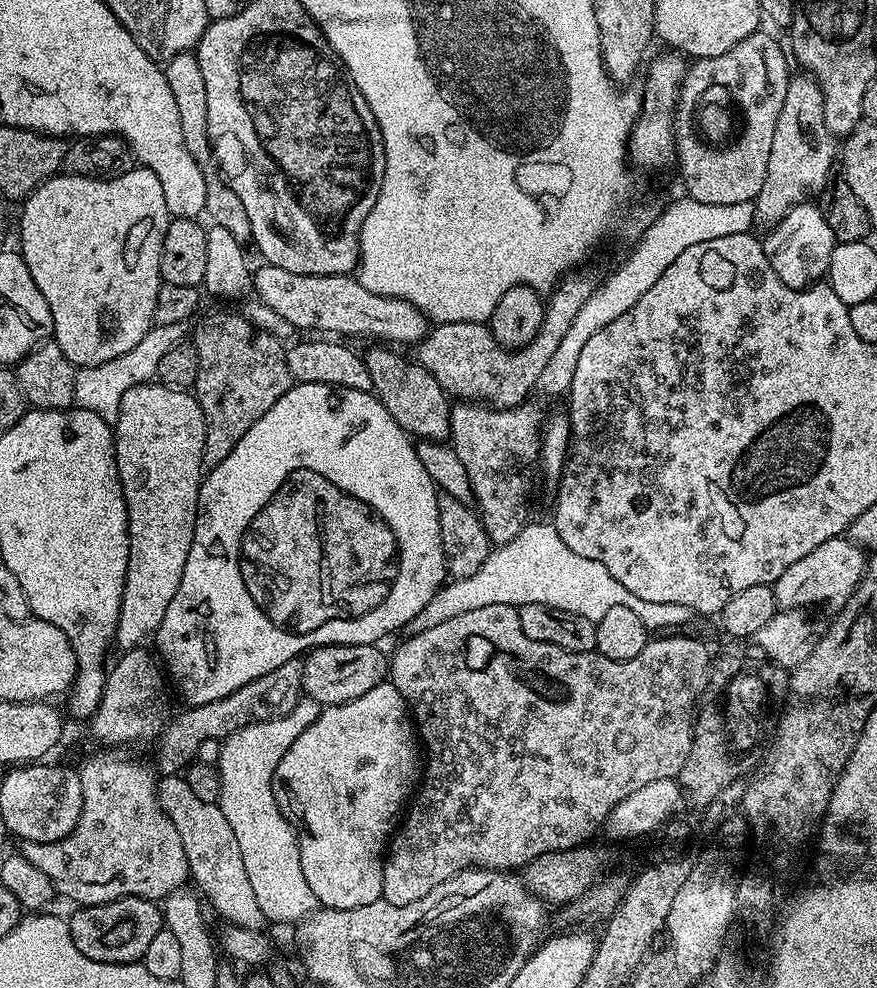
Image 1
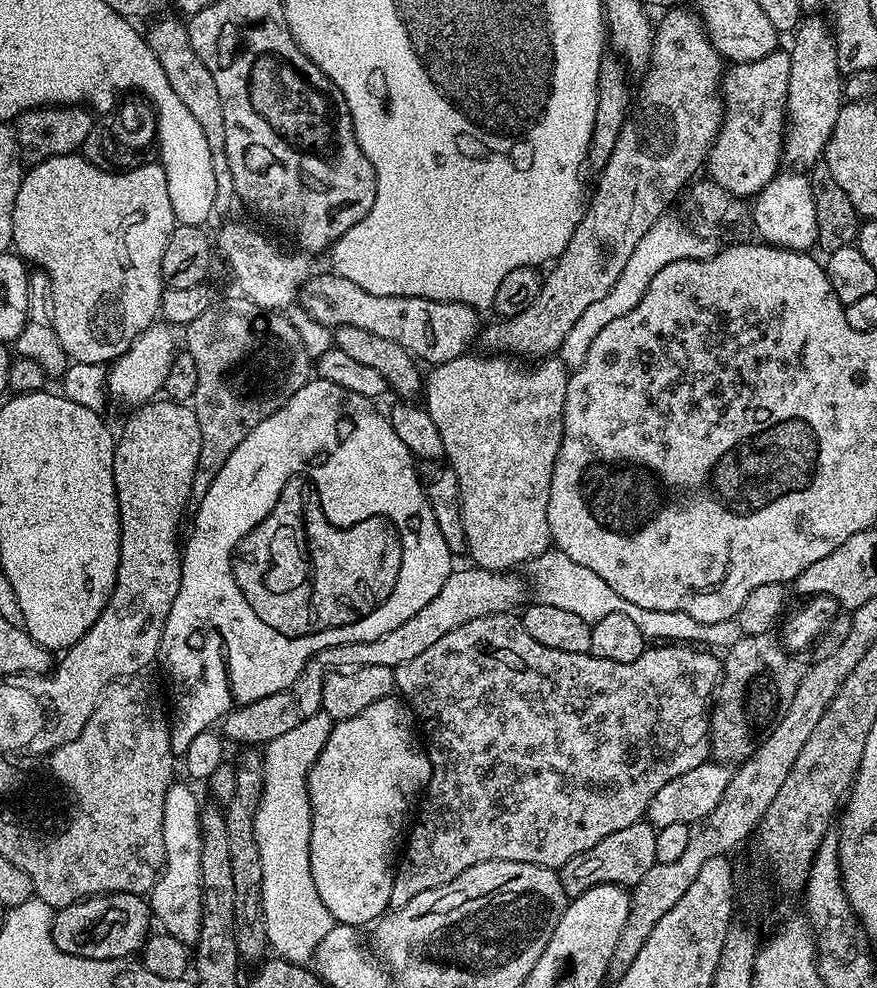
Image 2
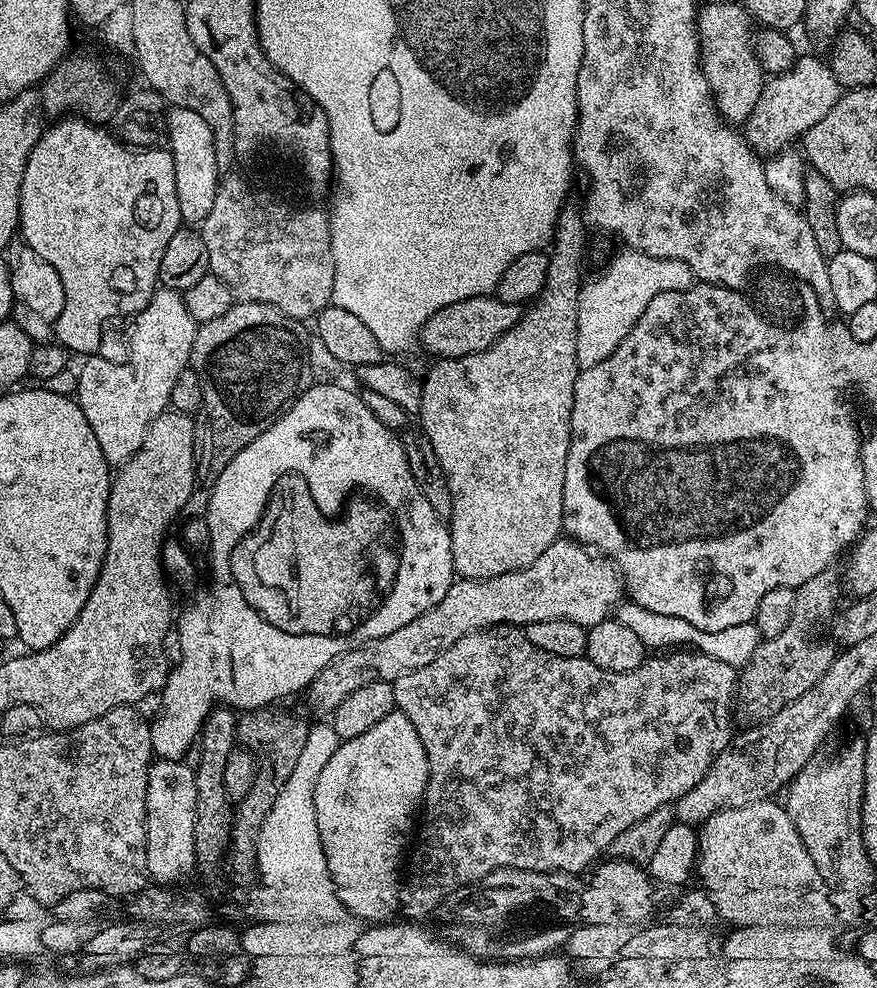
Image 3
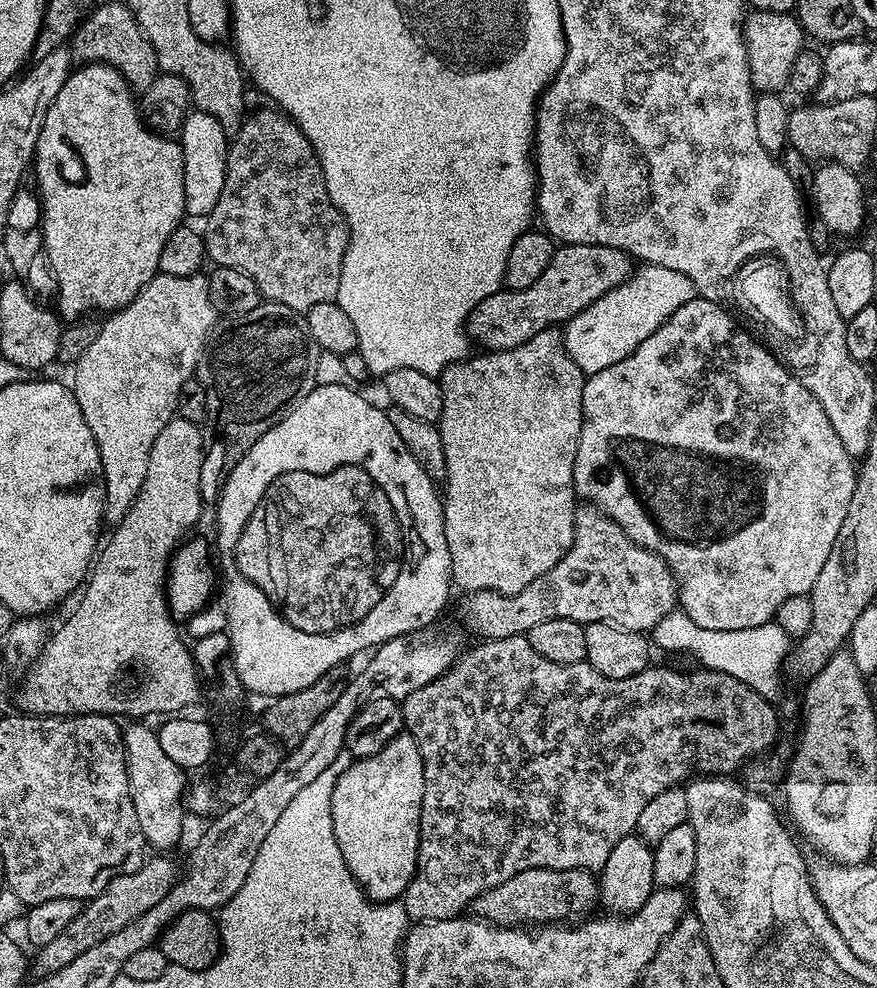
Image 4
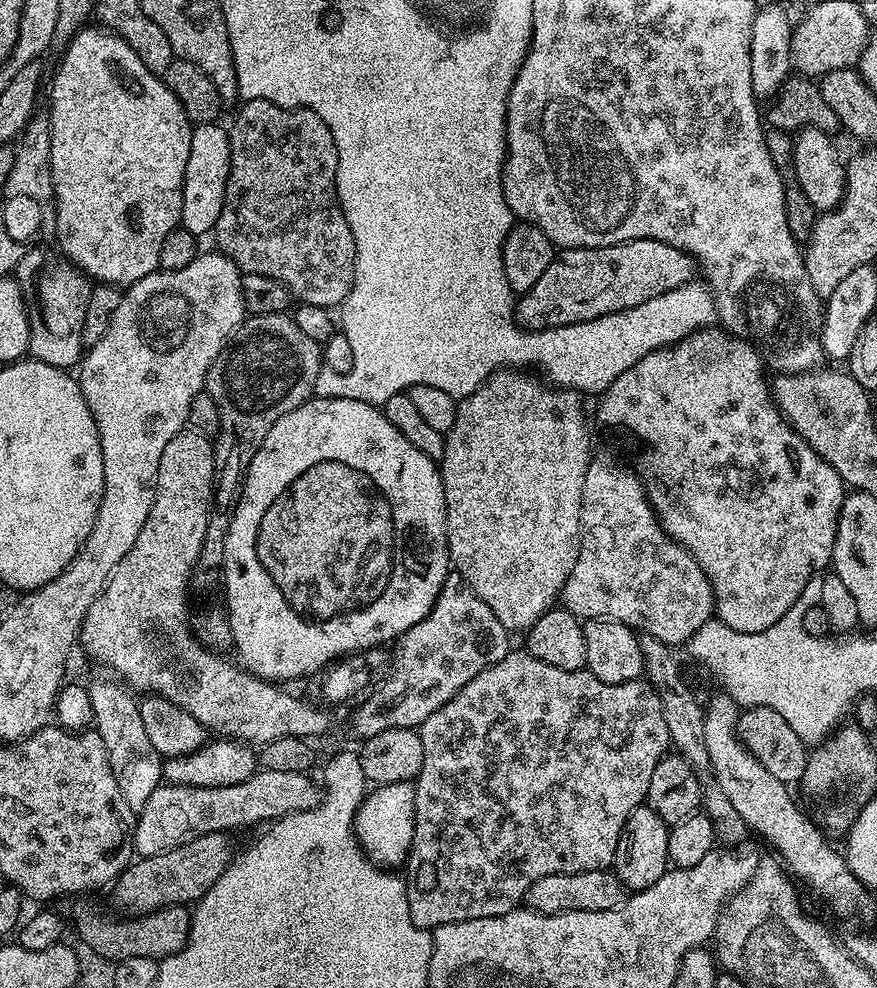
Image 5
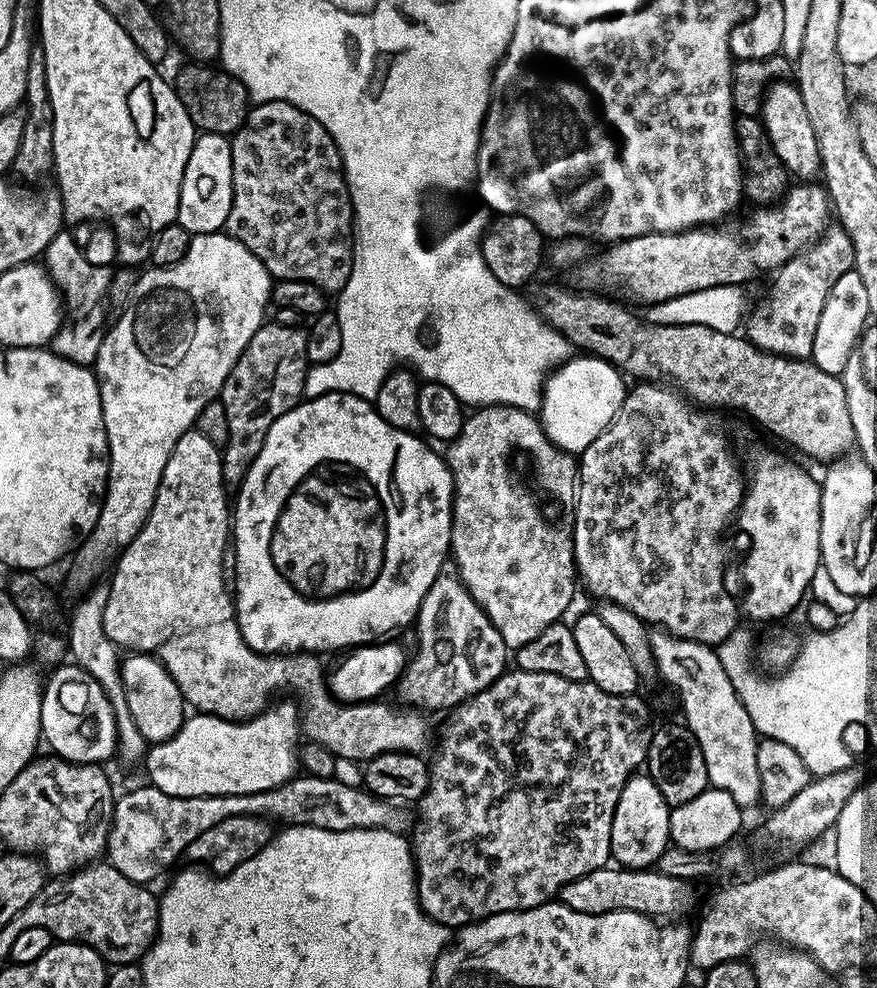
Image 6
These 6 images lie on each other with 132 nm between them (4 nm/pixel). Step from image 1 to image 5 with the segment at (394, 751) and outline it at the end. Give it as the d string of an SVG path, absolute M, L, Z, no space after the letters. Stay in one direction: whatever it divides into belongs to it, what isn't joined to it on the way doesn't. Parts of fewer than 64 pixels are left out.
M411 783L381 784L373 787L365 795L364 801L356 809L354 831L356 840L360 843L360 850L367 854L369 861L379 864L381 868L396 870L407 861L408 851L412 849L414 838L414 822L416 821L416 789Z

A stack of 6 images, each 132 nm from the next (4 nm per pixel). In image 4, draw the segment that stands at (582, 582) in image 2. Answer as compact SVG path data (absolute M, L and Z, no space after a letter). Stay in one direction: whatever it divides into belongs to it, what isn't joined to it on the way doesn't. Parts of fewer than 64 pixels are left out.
M673 610L670 614L666 614L666 618L662 618L662 622L658 622L658 626L652 629L650 633L650 640L651 640L651 643L655 645L655 647L657 644L657 646L660 647L661 650L664 652L693 652L693 654L696 655L697 658L700 659L702 663L704 663L701 665L703 665L703 667L707 669L707 671L721 672L722 674L730 674L730 678L738 678L738 682L746 682L746 686L750 686L750 690L754 690L758 694L762 694L763 696L765 696L767 700L770 700L770 701L775 701L777 699L776 695L778 695L780 692L780 672L782 676L782 669L785 667L786 661L788 659L788 654L790 651L790 637L785 632L783 632L782 629L780 629L780 627L777 626L777 624L775 624L775 622L769 622L767 624L763 624L762 626L750 626L750 630L702 630L702 626L698 626L698 622L690 622L690 618L687 616L686 613L684 613L683 610Z

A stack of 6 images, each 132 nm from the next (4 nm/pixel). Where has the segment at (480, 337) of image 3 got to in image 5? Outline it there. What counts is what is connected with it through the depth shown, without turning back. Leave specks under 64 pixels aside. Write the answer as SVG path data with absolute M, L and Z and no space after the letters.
M631 240L625 244L611 244L605 248L566 248L557 251L556 257L546 266L542 278L534 282L529 292L523 293L514 304L514 320L521 329L537 332L543 328L561 328L571 323L582 323L606 314L625 312L627 308L642 306L666 290L693 283L698 265L682 250L657 240Z

